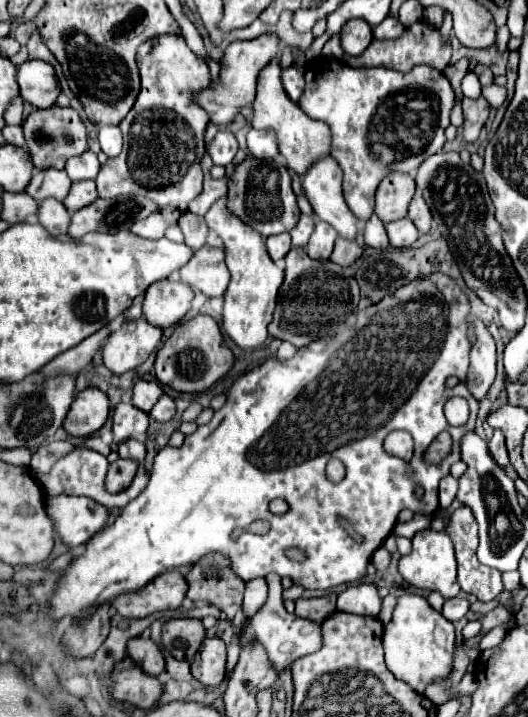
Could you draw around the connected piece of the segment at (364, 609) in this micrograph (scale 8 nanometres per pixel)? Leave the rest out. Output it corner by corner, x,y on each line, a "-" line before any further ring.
357,583
347,587
337,599
337,609
377,617
381,611
381,597
377,593
377,587
373,583

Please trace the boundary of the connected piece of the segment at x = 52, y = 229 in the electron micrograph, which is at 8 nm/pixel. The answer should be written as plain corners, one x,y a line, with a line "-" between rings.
45,199
41,205
39,205
39,223
53,235
53,237
59,237
59,235
65,235
67,229
69,229
69,219
71,219
71,213
65,209
65,205
57,199

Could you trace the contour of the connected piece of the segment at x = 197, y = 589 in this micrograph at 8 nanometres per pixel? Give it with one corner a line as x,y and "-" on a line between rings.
213,553
193,563
191,571
187,573
187,581
187,597
191,601
209,601
217,605
229,619
235,619
243,603
245,581
231,571
225,555

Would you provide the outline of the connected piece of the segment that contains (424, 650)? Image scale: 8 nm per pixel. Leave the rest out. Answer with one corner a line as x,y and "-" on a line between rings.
403,595
397,601
393,619
383,631
383,651
387,669
401,681
405,681
419,695
425,693
433,681
449,677
453,669
455,653
455,629
439,611
435,611
421,595

